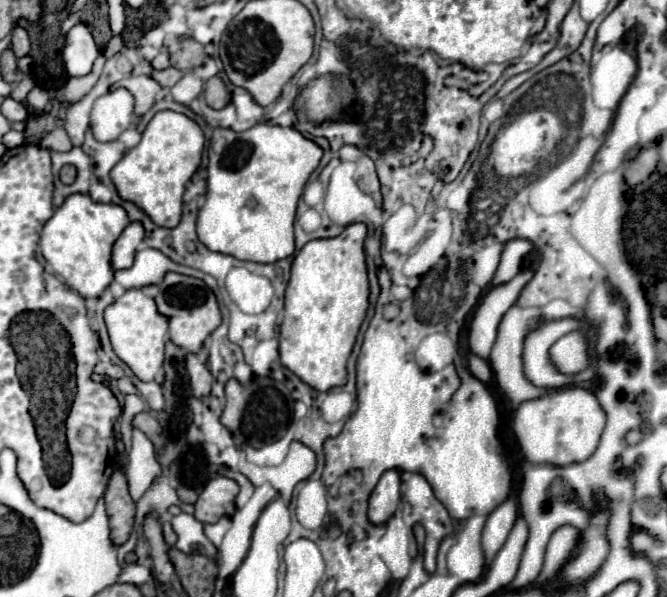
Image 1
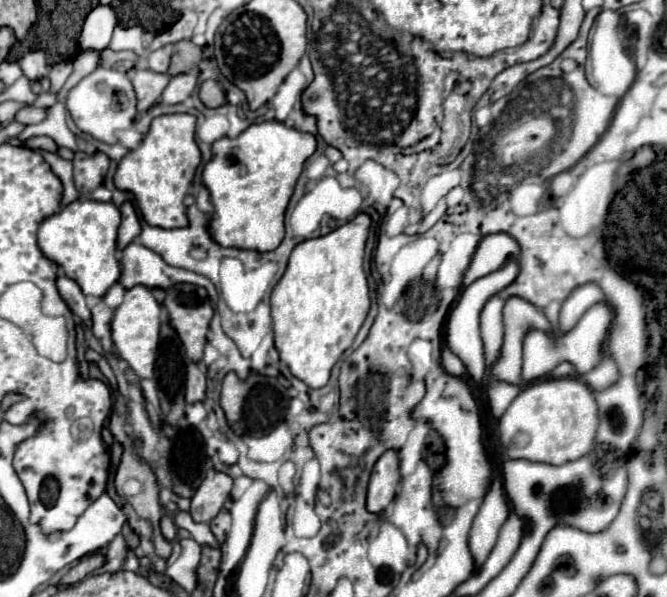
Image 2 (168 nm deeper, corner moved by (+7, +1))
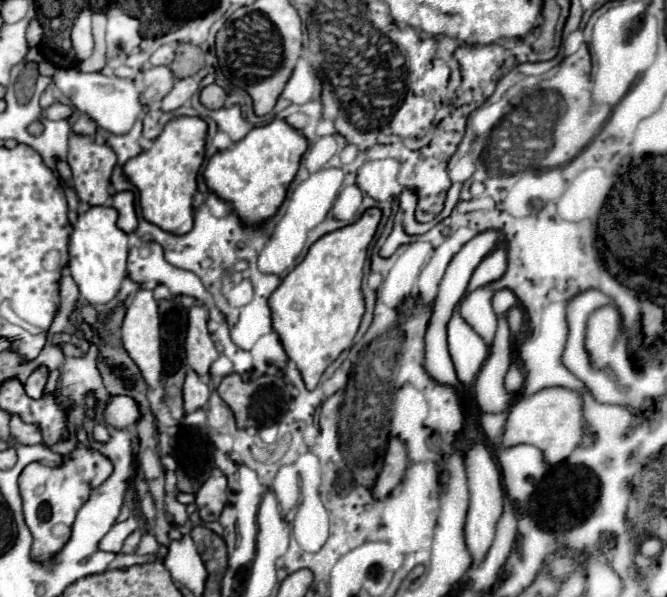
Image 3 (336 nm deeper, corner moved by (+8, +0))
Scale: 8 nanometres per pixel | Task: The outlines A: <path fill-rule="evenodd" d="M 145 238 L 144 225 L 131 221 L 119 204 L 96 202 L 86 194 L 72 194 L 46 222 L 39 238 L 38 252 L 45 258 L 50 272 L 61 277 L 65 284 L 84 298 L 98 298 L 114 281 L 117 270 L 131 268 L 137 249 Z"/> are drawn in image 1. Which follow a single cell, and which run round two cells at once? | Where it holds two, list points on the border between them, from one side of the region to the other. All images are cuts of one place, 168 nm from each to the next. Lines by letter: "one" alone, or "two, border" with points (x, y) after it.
A: two, border (130, 220), (115, 240), (111, 249), (110, 262), (114, 271)

